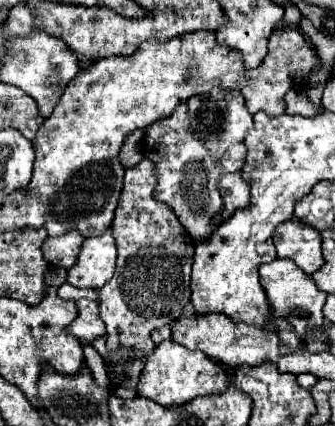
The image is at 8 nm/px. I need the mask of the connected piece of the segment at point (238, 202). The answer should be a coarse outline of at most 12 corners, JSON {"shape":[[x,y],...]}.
{"shape":[[243,171],[219,179],[223,209],[211,219],[211,231],[237,209],[249,205],[249,181]]}

